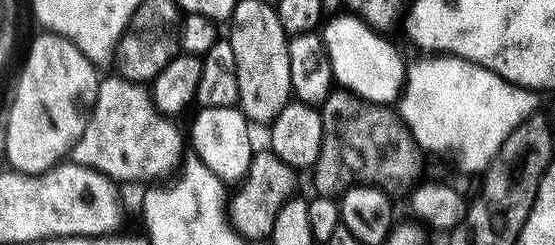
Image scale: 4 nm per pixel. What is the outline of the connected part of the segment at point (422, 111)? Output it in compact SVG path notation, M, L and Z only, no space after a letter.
M451 56L431 58L434 59L430 62L420 62L417 66L407 67L406 81L398 98L399 117L421 151L429 155L430 153L445 154L446 157L456 161L458 169L465 170L468 174L479 175L491 166L506 136L510 136L510 132L514 132L514 128L518 128L522 120L537 113L537 91L528 90L524 86L516 86L513 82L508 82L502 76L498 76L493 70L479 66L477 62L468 62L464 58Z

